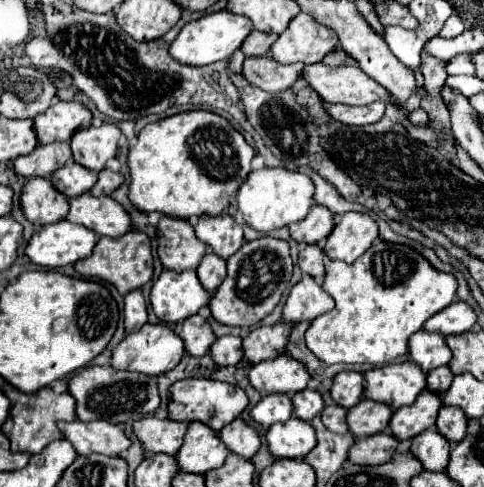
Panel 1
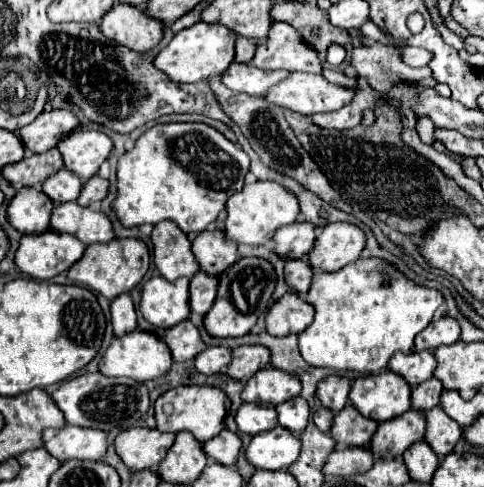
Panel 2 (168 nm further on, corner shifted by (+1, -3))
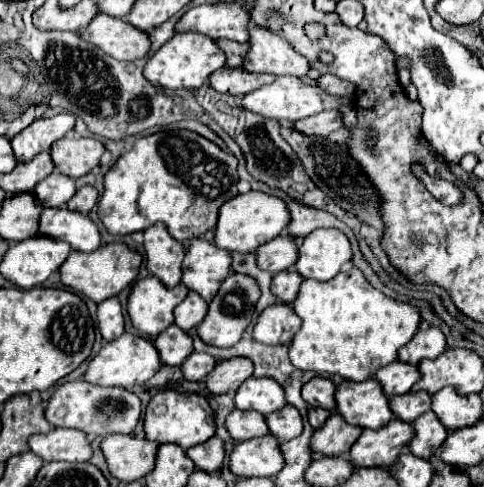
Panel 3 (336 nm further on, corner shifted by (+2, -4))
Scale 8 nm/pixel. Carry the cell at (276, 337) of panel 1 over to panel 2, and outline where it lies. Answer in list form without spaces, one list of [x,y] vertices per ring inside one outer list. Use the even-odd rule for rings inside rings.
[[[263,344],[239,346],[239,348],[233,348],[227,374],[235,380],[247,380],[257,370],[267,368],[269,360],[271,360],[271,354],[267,354],[267,346],[263,346]]]

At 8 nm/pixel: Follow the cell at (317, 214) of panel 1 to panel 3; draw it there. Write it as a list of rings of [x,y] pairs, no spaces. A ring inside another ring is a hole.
[[[282,233],[276,239],[264,243],[256,251],[256,263],[262,271],[270,271],[272,275],[292,269],[298,259],[298,245],[294,237]]]

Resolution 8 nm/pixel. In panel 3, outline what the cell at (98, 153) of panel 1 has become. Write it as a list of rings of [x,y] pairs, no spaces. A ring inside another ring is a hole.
[[[62,137],[52,145],[50,157],[62,175],[78,179],[80,175],[86,175],[100,163],[100,157],[104,151],[106,149],[98,139]]]

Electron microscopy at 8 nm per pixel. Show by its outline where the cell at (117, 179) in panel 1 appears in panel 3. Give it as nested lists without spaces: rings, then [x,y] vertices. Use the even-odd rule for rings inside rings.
[[[86,185],[80,191],[76,191],[76,195],[68,201],[68,209],[88,215],[90,209],[96,205],[96,199],[98,199],[98,191],[92,185]]]

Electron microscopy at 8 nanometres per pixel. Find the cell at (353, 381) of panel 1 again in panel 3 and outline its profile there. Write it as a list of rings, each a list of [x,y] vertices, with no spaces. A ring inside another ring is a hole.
[[[314,377],[302,387],[302,397],[310,407],[322,407],[332,411],[336,401],[334,401],[334,383],[324,377]]]

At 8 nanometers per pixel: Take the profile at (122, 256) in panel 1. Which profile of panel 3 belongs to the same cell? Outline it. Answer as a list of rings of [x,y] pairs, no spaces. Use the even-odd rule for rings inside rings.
[[[110,243],[110,245],[98,247],[92,253],[72,251],[68,255],[66,263],[62,263],[62,267],[60,267],[60,281],[66,287],[70,287],[72,291],[86,295],[94,303],[100,303],[108,297],[118,295],[124,287],[128,287],[136,279],[140,263],[142,263],[142,255],[138,251],[126,247],[124,243]]]

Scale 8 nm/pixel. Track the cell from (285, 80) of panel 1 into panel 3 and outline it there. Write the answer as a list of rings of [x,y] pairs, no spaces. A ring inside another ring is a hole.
[[[222,67],[218,71],[214,71],[214,75],[210,75],[208,83],[212,89],[216,89],[218,93],[226,93],[226,95],[234,95],[234,97],[242,97],[266,83],[272,83],[276,77],[274,75],[260,75],[260,73],[248,73],[242,67],[240,69],[230,69],[230,67]]]

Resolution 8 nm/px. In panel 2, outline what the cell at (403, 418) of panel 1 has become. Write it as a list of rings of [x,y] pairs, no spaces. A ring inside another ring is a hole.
[[[407,410],[405,414],[381,422],[369,448],[381,458],[399,458],[411,444],[425,438],[427,420],[419,410]]]

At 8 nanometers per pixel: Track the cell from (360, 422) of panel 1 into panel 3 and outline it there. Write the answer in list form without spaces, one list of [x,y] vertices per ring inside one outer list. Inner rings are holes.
[[[332,413],[326,423],[314,431],[310,439],[310,449],[326,457],[346,457],[360,433],[360,427],[352,427],[338,413]]]

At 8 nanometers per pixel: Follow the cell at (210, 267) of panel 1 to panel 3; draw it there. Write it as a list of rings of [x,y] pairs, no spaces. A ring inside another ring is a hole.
[[[190,291],[188,297],[174,309],[174,323],[176,323],[180,329],[190,331],[190,329],[196,327],[198,323],[202,323],[206,311],[208,311],[206,301],[202,301],[200,295],[196,295],[194,291]]]

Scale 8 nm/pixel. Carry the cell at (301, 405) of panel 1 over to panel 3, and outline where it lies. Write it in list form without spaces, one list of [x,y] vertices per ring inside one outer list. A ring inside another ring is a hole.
[[[286,405],[282,407],[282,411],[274,411],[266,417],[266,425],[268,431],[280,441],[290,441],[294,437],[298,437],[302,433],[302,417],[298,413],[296,407]]]

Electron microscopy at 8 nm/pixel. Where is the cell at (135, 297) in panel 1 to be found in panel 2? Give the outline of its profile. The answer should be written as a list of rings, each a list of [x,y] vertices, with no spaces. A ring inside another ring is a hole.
[[[121,294],[111,302],[111,322],[115,336],[129,334],[137,328],[137,312],[129,294]]]

